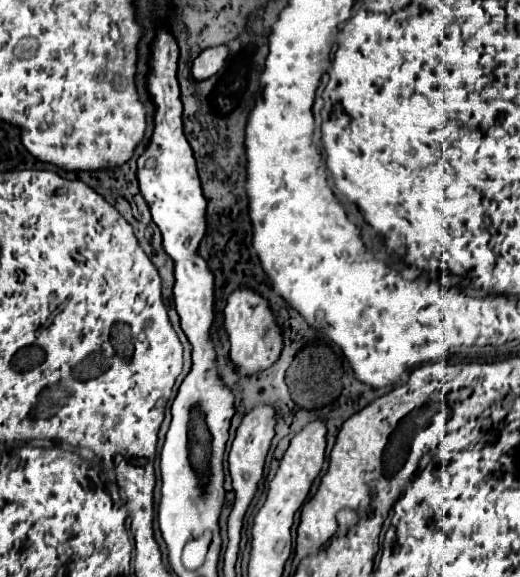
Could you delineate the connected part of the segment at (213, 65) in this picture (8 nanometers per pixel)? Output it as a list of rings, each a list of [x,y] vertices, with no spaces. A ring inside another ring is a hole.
[[[215,46],[215,48],[207,48],[203,50],[195,60],[193,60],[193,68],[191,74],[195,80],[207,80],[213,74],[217,74],[225,60],[229,56],[229,48],[227,46]]]

